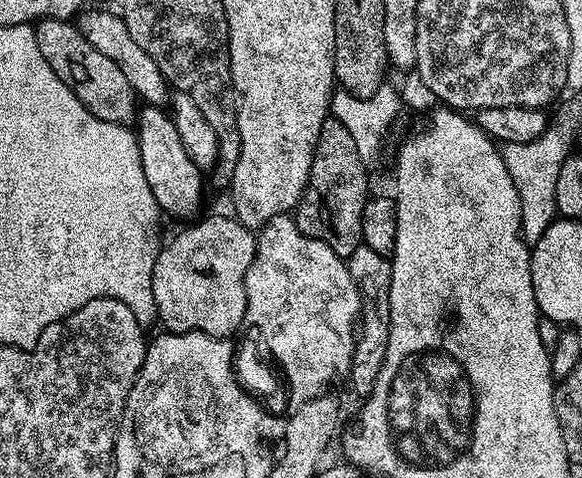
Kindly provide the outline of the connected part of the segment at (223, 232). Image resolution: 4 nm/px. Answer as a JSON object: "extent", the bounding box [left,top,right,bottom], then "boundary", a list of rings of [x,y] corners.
{"extent":[153,214,257,339],"boundary":[[[213,214],[210,216],[210,218],[202,217],[200,220],[197,220],[197,221],[202,220],[202,222],[194,221],[192,224],[189,224],[189,225],[194,224],[194,226],[189,226],[186,228],[186,230],[179,231],[178,234],[175,235],[174,238],[171,239],[170,242],[166,244],[166,246],[164,243],[164,245],[162,245],[160,249],[158,249],[157,259],[155,260],[155,268],[153,269],[153,291],[155,292],[155,304],[157,305],[157,317],[159,319],[160,325],[162,324],[165,325],[162,327],[164,327],[164,329],[168,331],[168,333],[170,334],[209,334],[213,338],[228,339],[230,336],[233,336],[229,334],[235,333],[236,330],[240,328],[240,326],[243,326],[243,323],[245,322],[245,277],[247,276],[247,270],[251,268],[251,260],[255,260],[255,248],[257,247],[257,234],[254,233],[254,231],[250,229],[250,227],[244,226],[243,223],[238,222],[236,217],[233,217],[233,216],[228,216],[228,217],[229,218],[224,218],[224,216],[221,214]]]}

